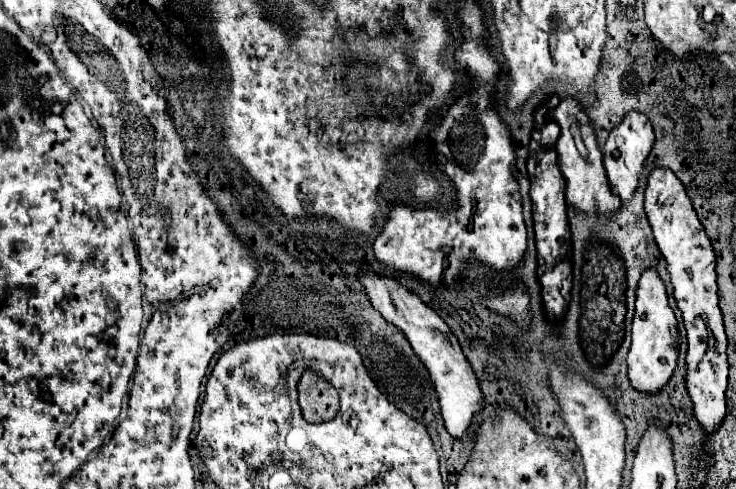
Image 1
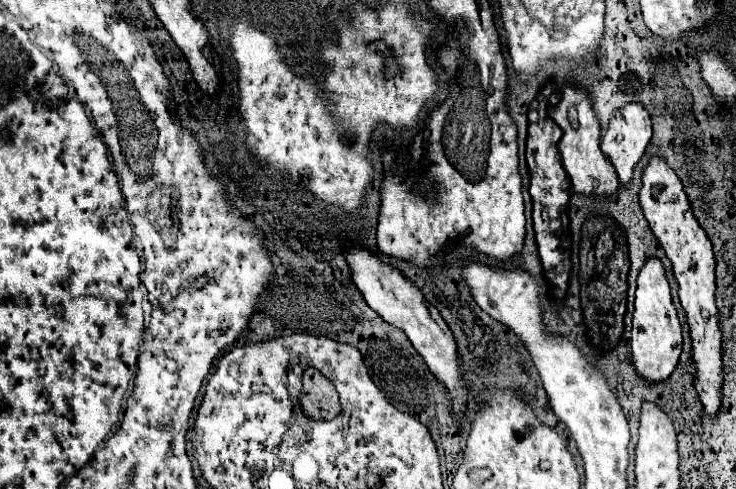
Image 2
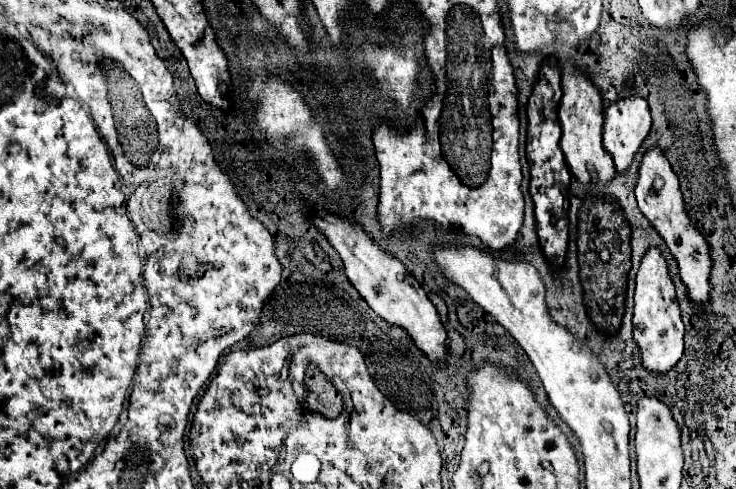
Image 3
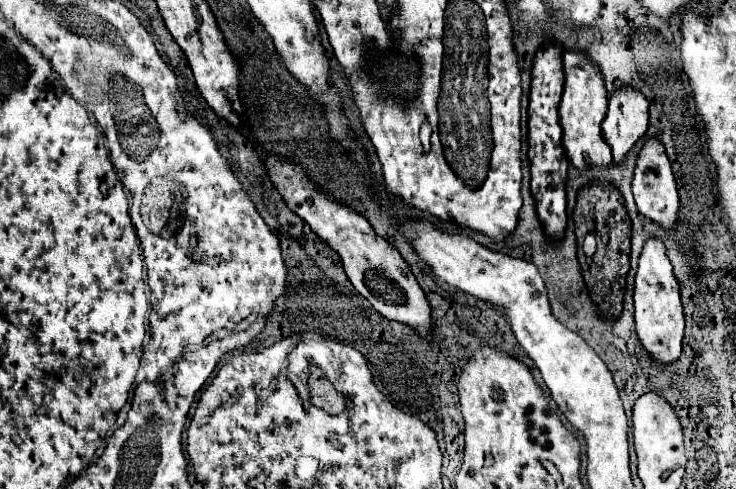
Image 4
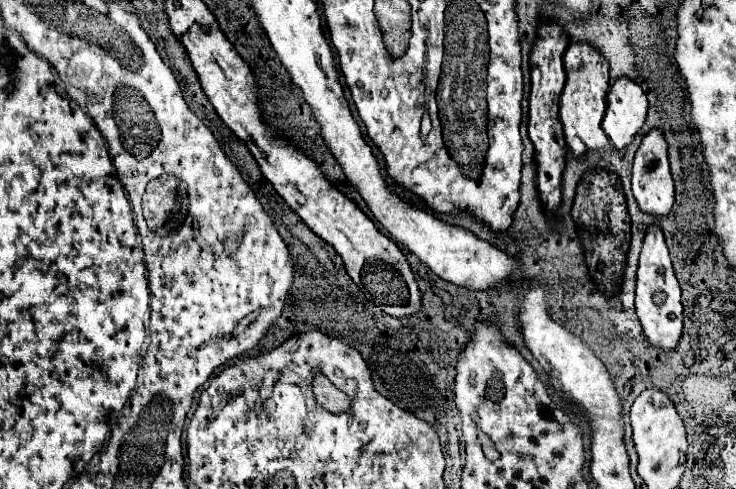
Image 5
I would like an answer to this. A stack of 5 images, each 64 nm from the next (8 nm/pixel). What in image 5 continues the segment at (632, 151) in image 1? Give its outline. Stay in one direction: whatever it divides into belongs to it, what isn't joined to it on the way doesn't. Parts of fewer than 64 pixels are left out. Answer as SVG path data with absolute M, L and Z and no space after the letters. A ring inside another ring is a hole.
M616 78L606 94L604 132L620 150L632 142L634 134L642 128L648 112L644 90L630 78Z

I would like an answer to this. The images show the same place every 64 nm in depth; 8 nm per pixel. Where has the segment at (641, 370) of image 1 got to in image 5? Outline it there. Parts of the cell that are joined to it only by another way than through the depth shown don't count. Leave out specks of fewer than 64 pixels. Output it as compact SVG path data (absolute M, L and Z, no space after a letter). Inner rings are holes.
M656 224L648 226L642 252L640 252L640 266L638 266L638 280L636 280L636 314L652 346L660 346L664 350L676 348L682 334L680 286L674 276L672 262L668 260L668 246L664 242L664 234Z

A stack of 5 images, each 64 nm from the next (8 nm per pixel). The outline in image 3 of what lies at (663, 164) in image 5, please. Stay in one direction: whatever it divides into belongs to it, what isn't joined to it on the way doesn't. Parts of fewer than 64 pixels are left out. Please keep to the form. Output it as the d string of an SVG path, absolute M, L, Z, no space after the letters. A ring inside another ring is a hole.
M650 148L644 152L634 194L638 200L640 212L652 222L652 226L660 232L660 236L666 240L670 252L674 254L674 258L680 266L680 278L688 288L690 300L694 300L696 304L706 304L708 292L710 292L710 270L712 270L708 242L704 240L704 236L698 230L694 230L690 218L686 216L678 176L672 172L672 168L670 168L664 152L660 152L660 148Z

